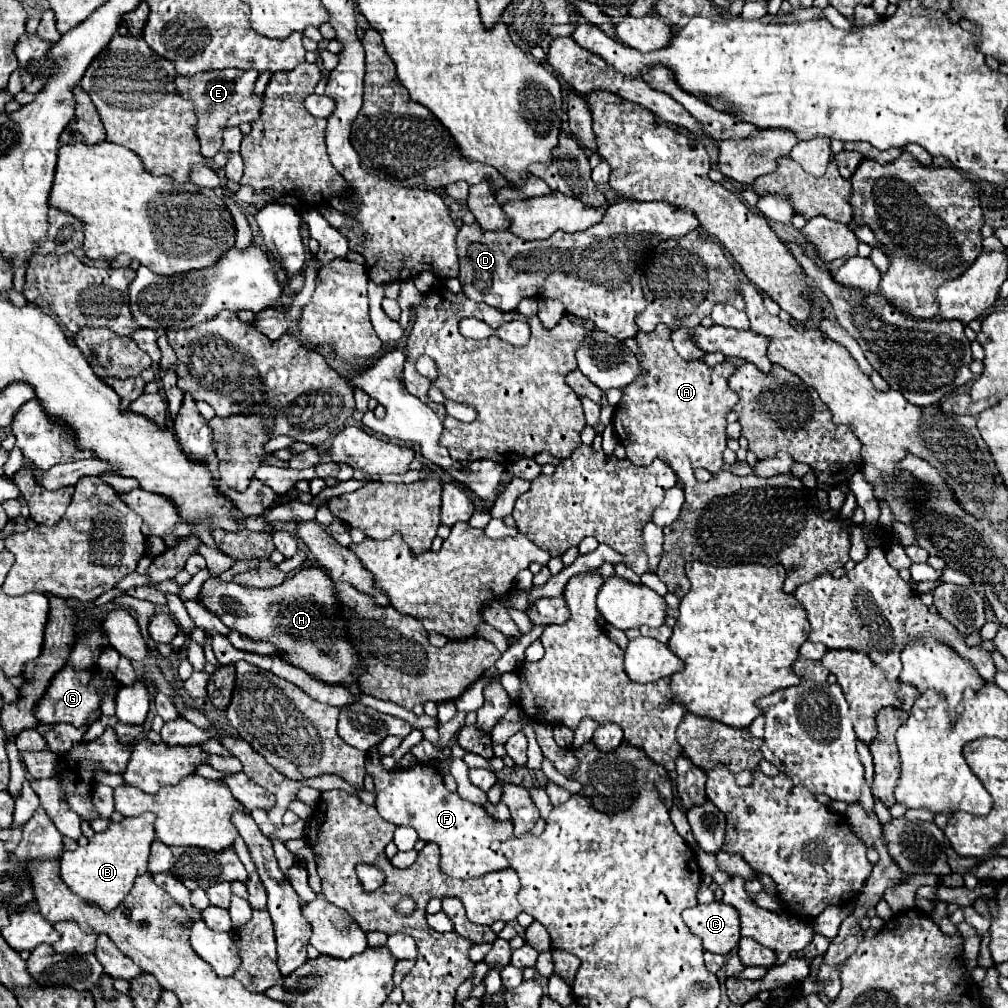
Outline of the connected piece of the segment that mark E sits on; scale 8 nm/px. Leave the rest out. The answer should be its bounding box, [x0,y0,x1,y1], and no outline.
[175,70,259,158]

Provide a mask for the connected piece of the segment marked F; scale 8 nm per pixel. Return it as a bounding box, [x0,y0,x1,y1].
[367,750,513,878]

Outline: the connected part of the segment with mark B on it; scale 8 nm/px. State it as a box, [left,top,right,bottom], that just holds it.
[61,812,155,912]

